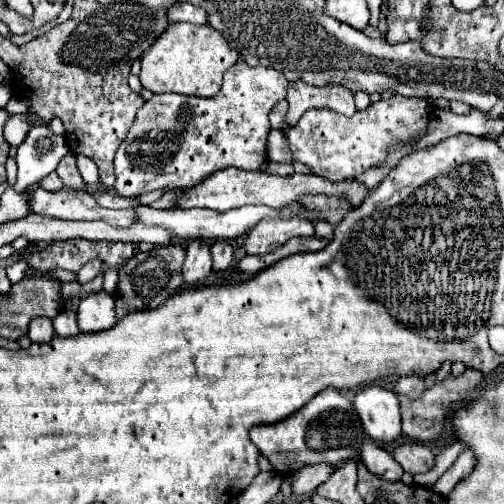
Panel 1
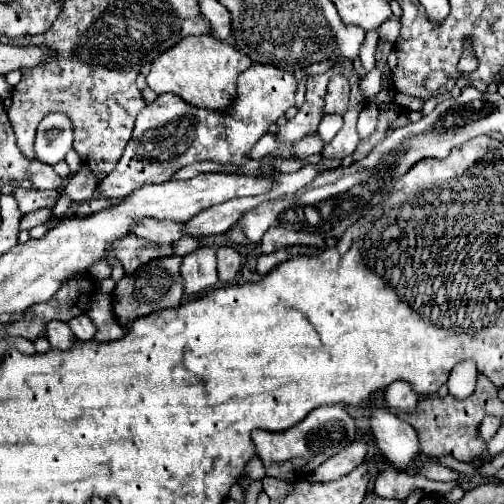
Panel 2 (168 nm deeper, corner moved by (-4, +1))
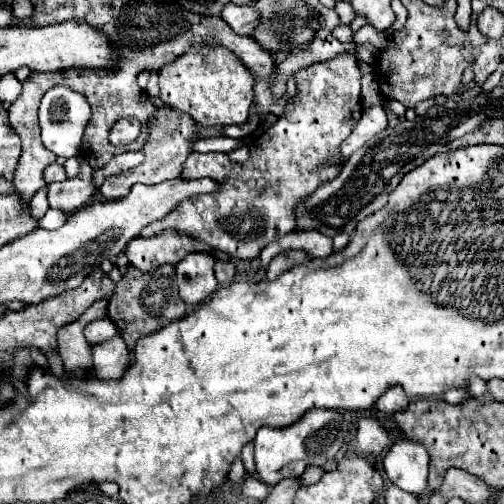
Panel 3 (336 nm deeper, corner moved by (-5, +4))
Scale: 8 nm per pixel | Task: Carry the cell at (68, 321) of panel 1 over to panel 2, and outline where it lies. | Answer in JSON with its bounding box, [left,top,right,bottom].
[69,315,97,341]

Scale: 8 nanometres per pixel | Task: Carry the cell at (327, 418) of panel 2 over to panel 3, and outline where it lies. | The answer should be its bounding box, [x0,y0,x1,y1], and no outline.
[254,408,348,486]

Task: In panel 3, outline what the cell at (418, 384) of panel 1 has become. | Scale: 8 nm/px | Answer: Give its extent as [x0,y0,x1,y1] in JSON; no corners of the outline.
[376,386,408,412]

